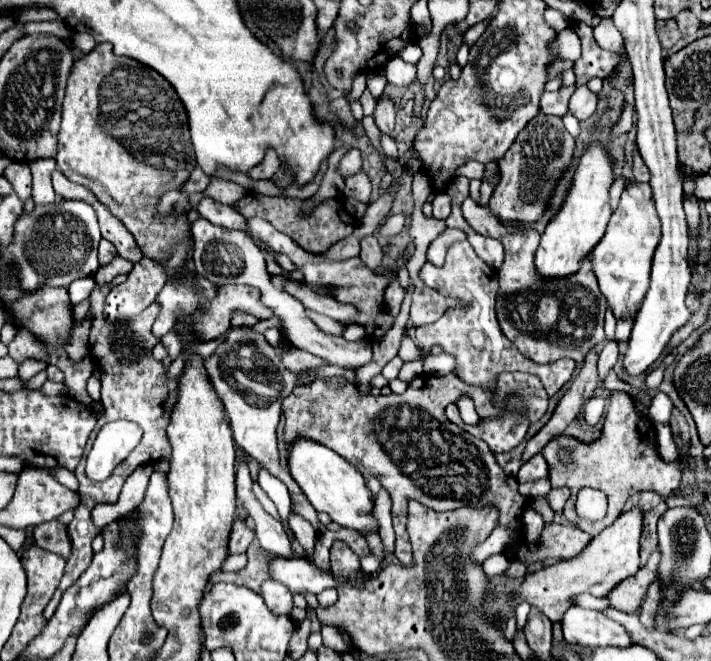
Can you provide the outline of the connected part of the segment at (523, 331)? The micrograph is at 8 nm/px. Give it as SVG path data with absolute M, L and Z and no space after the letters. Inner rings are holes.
M472 198L464 200L462 214L476 232L494 236L504 246L504 262L496 272L500 282L496 296L496 316L504 336L526 358L538 364L550 364L560 358L584 362L588 350L604 340L606 300L592 272L592 262L584 258L580 262L580 272L568 278L540 280L534 270L534 254L541 238L536 230L526 228L524 232L518 232L514 226L498 222L498 218L492 216L486 206L478 206Z

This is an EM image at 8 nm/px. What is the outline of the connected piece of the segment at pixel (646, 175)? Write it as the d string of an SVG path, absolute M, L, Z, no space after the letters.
M634 150L634 164L632 164L632 172L634 172L634 180L636 180L636 182L648 182L648 180L650 180L650 172L648 172L648 168L638 164L638 150Z

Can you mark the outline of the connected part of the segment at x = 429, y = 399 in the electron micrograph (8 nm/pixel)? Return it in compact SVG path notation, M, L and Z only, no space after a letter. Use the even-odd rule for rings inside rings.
M422 374L414 378L404 394L388 394L388 396L372 396L372 394L360 394L358 388L346 380L340 380L338 386L326 384L322 380L296 388L288 398L284 398L284 446L296 436L304 436L312 442L324 444L326 448L334 450L348 462L352 462L364 478L378 478L382 486L390 492L392 496L392 520L394 520L394 530L396 530L396 540L398 540L398 550L394 550L394 556L404 566L412 566L412 548L406 532L406 520L408 520L408 500L418 500L420 504L438 510L438 512L448 512L456 510L462 506L468 508L482 508L482 506L494 506L498 508L498 524L512 528L516 538L512 546L516 548L524 536L522 536L522 512L528 506L528 498L518 492L518 480L514 476L508 476L496 462L494 454L490 452L488 444L482 440L470 436L464 432L460 426L452 424L444 416L444 408L458 400L464 394L466 384L462 384L456 374L450 376L432 376L432 374Z

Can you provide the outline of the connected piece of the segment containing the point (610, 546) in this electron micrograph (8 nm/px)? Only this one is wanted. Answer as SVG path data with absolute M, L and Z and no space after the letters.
M634 508L630 512L624 512L618 516L618 520L602 530L598 536L590 540L590 544L574 558L560 560L552 566L546 566L538 572L526 574L524 582L512 592L512 600L508 602L512 608L520 602L528 602L530 606L536 606L542 614L546 614L552 622L562 620L568 606L572 606L572 600L576 594L588 592L596 598L606 598L608 592L628 576L636 574L640 568L640 532L642 532L642 512L640 508Z

